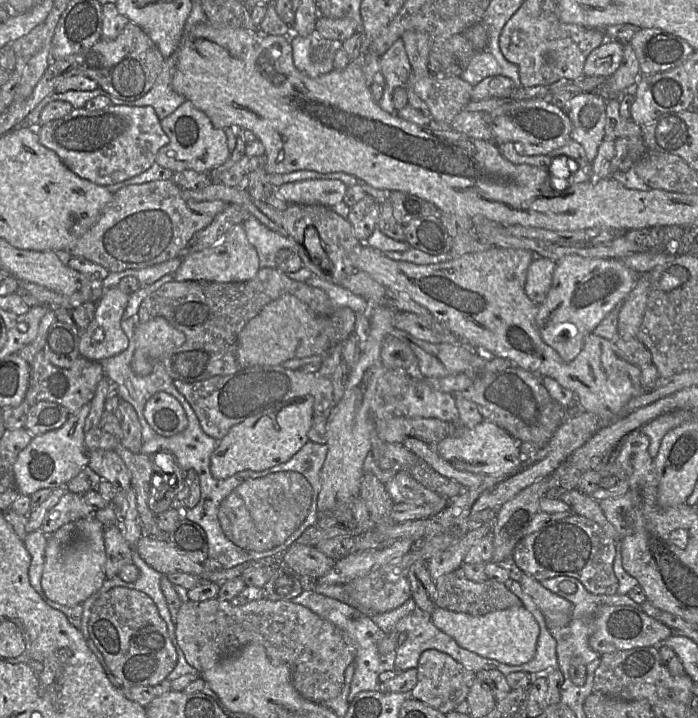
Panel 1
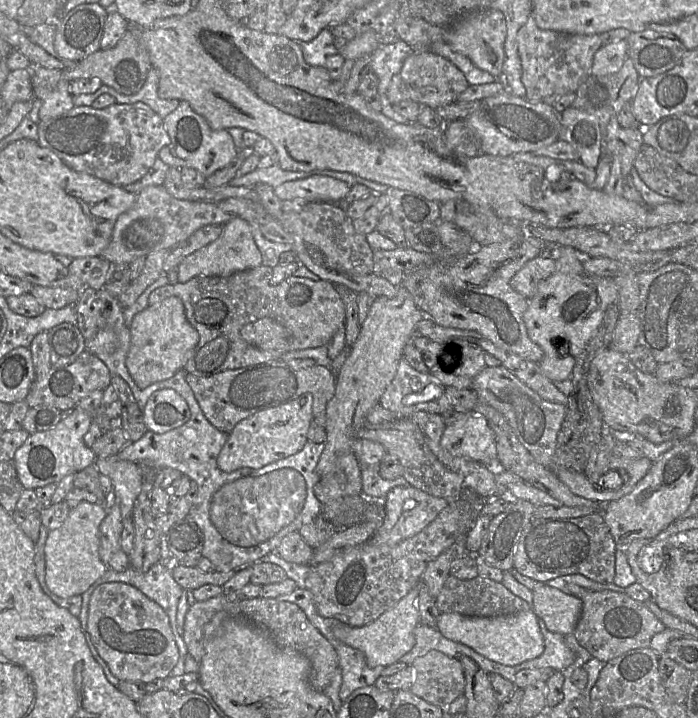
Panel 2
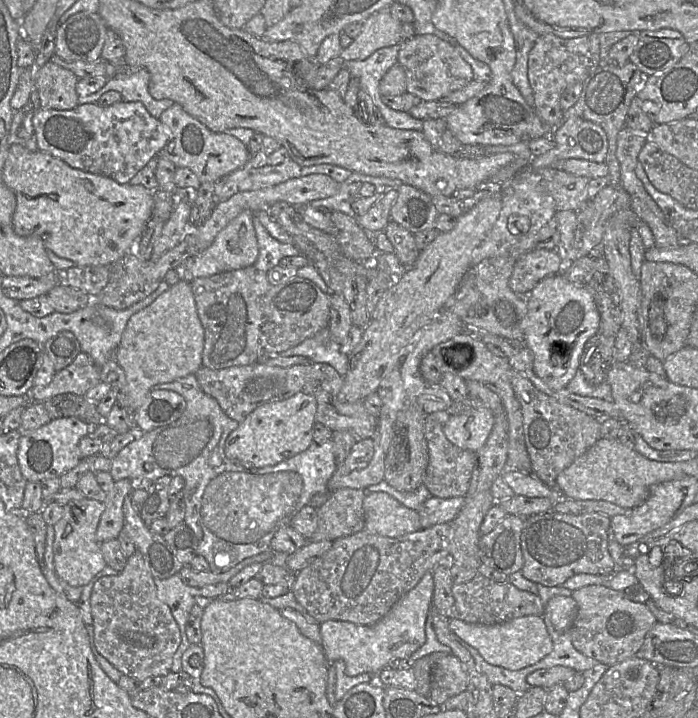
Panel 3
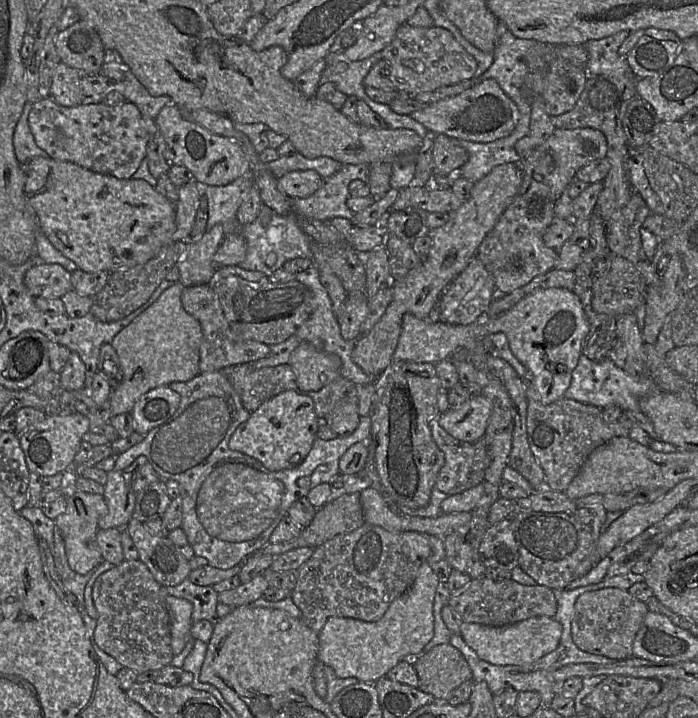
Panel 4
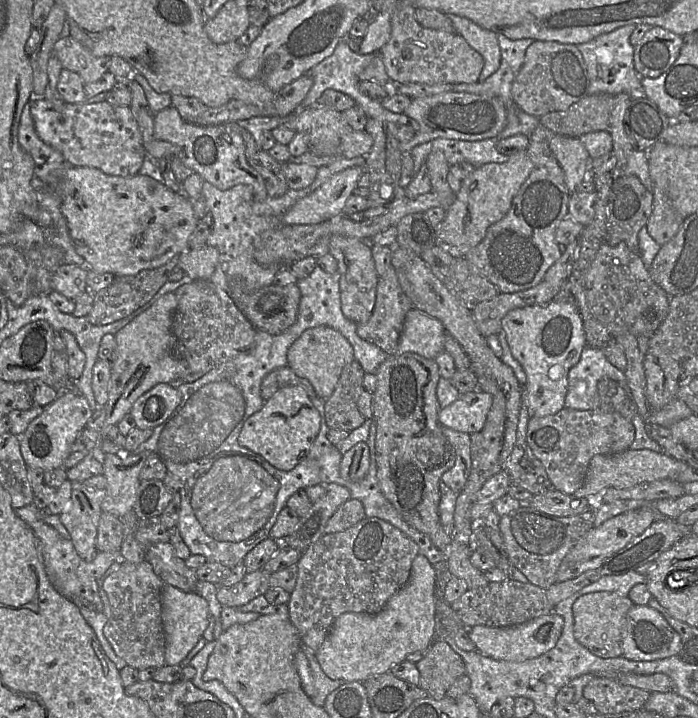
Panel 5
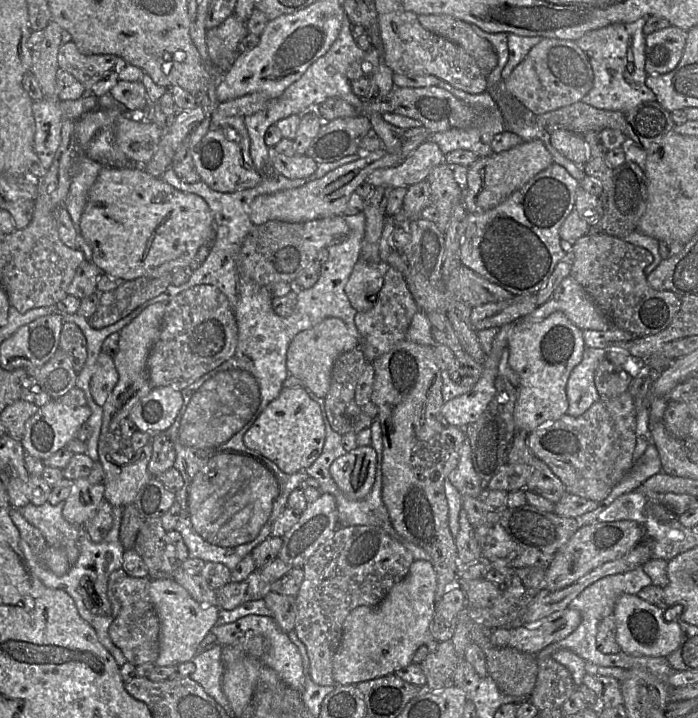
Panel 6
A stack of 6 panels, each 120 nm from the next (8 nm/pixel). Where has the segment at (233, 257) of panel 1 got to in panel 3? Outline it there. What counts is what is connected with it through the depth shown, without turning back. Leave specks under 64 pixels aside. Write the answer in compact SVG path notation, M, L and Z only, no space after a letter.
M249 210L242 211L218 233L209 248L188 258L182 265L179 266L180 279L191 282L197 278L209 277L223 272L253 266L259 255L253 222L254 212Z

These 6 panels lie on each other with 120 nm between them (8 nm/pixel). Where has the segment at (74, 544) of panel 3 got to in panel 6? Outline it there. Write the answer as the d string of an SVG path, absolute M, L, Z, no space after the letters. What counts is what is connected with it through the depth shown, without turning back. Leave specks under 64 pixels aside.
M79 478L64 502L63 517L73 525L84 527L94 517L104 498L105 486L92 484L87 478Z

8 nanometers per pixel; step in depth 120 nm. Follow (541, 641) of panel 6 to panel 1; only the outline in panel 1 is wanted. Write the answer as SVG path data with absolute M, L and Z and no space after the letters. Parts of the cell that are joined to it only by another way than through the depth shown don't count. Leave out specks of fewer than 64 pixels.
M522 605L479 616L434 607L426 613L426 617L430 625L450 636L460 647L483 657L508 665L520 665L530 661L535 655L539 625Z

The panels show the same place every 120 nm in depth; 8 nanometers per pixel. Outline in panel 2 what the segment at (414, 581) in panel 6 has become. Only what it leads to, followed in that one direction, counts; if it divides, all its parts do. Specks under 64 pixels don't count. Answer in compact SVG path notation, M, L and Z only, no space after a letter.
M418 586L412 588L405 597L386 610L374 621L360 627L338 623L333 627L333 635L344 644L360 650L370 668L390 666L400 661L415 644L414 629L421 622L418 611Z

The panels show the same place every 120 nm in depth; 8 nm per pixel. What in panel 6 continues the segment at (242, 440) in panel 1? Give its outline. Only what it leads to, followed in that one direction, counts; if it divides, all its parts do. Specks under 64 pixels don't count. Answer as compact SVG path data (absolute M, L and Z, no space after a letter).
M305 387L283 388L279 396L264 409L243 437L250 452L273 461L278 468L293 474L305 470L319 457L326 439L321 408Z

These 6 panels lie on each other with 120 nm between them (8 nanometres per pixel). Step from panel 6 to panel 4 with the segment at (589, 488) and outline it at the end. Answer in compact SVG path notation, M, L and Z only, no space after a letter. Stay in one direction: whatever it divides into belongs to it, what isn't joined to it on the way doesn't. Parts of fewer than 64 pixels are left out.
M529 375L524 380L527 397L526 428L530 449L544 472L545 487L565 492L595 448L614 437L628 436L629 430L619 421L603 422L601 409L589 404L563 397L544 405L540 402L540 396Z

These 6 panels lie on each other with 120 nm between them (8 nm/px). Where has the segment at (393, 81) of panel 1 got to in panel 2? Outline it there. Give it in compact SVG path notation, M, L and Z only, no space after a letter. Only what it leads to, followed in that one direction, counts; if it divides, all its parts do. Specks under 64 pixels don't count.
M398 39L396 42L381 45L371 54L370 70L379 79L378 92L380 95L381 112L388 118L401 123L409 123L409 120L397 113L393 104L389 101L387 91L392 78L399 74L404 61L413 53L413 49L406 42Z

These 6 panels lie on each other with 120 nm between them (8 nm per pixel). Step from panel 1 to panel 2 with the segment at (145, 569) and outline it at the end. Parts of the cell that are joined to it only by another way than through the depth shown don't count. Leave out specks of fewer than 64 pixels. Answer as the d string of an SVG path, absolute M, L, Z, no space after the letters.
M156 563L153 565L147 572L139 572L135 568L129 566L128 569L124 572L116 572L112 569L107 569L106 573L98 579L93 585L89 587L89 589L82 594L82 607L81 613L78 617L81 623L81 628L84 630L83 633L87 632L88 626L88 607L90 602L90 597L94 590L107 582L114 582L116 580L121 581L122 583L126 583L138 588L144 595L146 595L149 599L156 602L165 613L168 615L170 622L172 622L172 626L174 630L177 630L177 608L181 595L185 591L192 590L184 590L173 578L172 569L174 567L172 565L163 565L161 563Z

